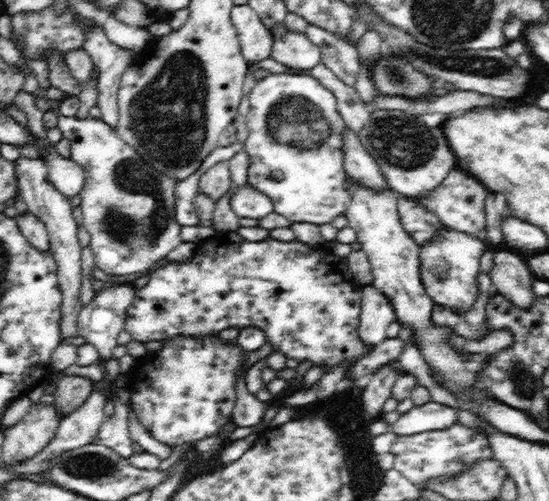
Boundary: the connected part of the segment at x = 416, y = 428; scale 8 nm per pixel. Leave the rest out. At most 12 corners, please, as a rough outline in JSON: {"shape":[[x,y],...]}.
{"shape":[[430,400],[400,415],[392,431],[446,430],[456,409]]}

